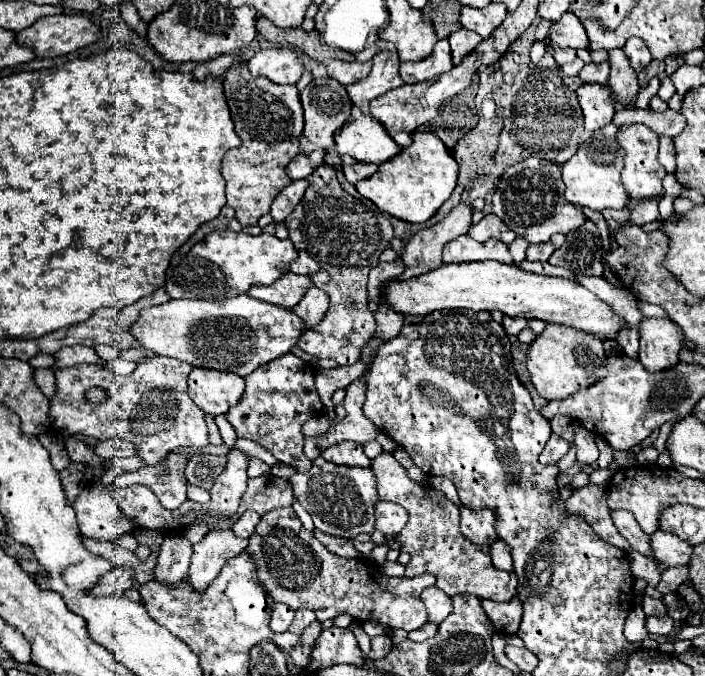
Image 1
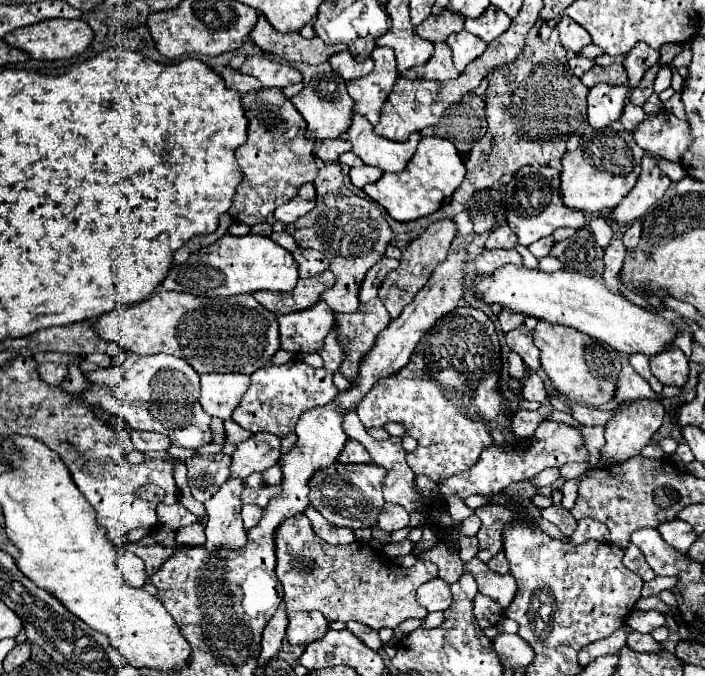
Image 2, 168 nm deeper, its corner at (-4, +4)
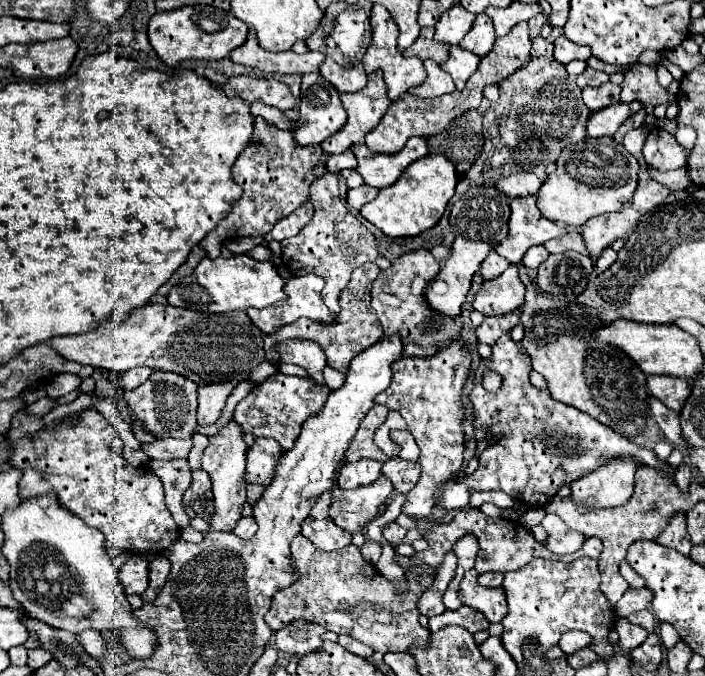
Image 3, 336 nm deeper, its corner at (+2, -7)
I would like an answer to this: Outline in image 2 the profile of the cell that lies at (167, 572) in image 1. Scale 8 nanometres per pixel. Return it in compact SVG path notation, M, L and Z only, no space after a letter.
M201 522L177 530L177 546L187 546L187 544L199 546L203 542L205 542L205 526Z

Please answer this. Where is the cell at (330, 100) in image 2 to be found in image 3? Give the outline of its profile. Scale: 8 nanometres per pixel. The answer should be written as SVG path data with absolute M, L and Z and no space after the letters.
M319 73L303 75L299 119L295 121L295 127L293 127L295 141L301 147L305 147L305 145L319 145L325 139L329 139L331 135L335 135L345 125L345 119L347 119L347 115L345 115L345 109L343 109L343 103L339 99L337 89L327 79L323 79Z

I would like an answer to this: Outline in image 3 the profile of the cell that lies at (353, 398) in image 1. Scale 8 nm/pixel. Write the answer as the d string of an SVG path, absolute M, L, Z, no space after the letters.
M365 263L361 267L357 267L351 275L351 281L349 285L343 289L341 293L341 313L339 313L339 319L331 325L323 325L323 323L317 323L317 321L311 321L311 319L297 319L295 323L287 325L287 327L281 327L277 333L271 333L271 335L265 335L265 353L267 353L267 361L279 365L279 357L277 353L273 351L275 345L279 341L285 341L285 339L293 339L293 337L299 337L299 339L313 339L317 341L325 355L327 355L327 365L337 369L339 373L345 373L351 359L355 355L359 355L361 351L365 351L367 347L371 347L373 343L377 343L381 337L383 337L383 331L381 331L381 323L373 311L373 307L369 305L371 297L371 283L377 279L379 275L379 267L375 263Z

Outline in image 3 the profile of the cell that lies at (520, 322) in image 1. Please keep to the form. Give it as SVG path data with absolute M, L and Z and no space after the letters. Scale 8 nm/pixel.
M515 311L513 315L499 315L499 317L485 317L483 323L477 327L479 343L493 345L501 335L511 333L511 329L519 323L521 315Z

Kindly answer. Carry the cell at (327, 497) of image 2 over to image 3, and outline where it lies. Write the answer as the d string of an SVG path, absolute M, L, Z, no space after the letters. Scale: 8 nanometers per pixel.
M381 475L377 483L371 483L369 487L357 487L357 489L333 489L333 503L329 507L329 515L333 523L349 533L363 531L369 521L377 517L379 505L383 505L393 487L391 481Z

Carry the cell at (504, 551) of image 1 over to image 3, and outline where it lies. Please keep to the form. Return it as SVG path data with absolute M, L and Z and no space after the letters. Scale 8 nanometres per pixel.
M481 573L479 583L485 585L485 587L501 587L503 573Z

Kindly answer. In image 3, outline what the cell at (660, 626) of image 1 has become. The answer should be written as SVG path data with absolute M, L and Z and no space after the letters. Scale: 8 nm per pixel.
M619 619L615 623L615 631L619 633L619 647L627 651L639 647L649 637L647 629L643 629L641 625L633 625L627 619Z

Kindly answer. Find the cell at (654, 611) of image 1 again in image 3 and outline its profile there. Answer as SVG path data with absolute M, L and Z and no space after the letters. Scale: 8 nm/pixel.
M639 611L639 613L631 613L629 617L627 617L631 623L637 623L637 625L641 625L641 627L647 627L649 631L653 631L653 623L655 623L655 617L653 617L653 613L651 611Z

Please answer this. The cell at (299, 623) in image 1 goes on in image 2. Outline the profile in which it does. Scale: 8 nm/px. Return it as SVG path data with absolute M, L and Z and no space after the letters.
M287 612L287 642L293 646L305 646L327 634L329 622L321 612Z

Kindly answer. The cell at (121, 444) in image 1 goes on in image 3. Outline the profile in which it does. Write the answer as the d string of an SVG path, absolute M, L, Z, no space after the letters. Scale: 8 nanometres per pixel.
M157 439L153 443L143 443L143 453L153 461L171 461L171 459L185 459L191 449L191 439Z

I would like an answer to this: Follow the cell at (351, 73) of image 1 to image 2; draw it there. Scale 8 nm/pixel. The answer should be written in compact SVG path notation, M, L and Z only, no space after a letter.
M347 50L333 54L329 58L329 64L343 80L361 78L361 76L367 76L373 70L373 58L365 58L363 62L357 62Z

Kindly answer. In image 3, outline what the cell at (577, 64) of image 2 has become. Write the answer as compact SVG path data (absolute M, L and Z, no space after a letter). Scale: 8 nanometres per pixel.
M587 69L585 73L581 73L581 75L577 75L577 85L583 89L583 87L587 87L587 85L599 85L599 83L603 83L603 81L607 81L607 77L603 79L601 77L601 71L595 71L595 69Z

